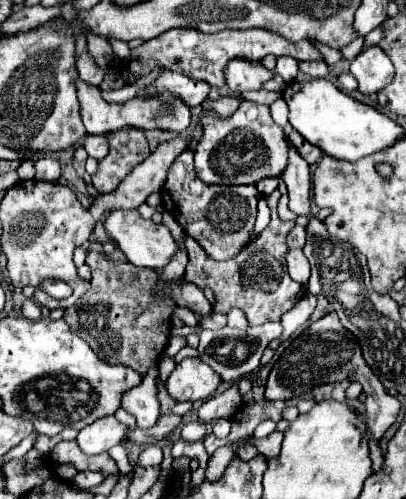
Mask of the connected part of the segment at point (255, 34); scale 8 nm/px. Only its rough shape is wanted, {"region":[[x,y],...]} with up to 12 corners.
{"region":[[174,28],[134,48],[128,72],[156,66],[226,88],[232,58],[324,60],[312,40],[264,28]]}

